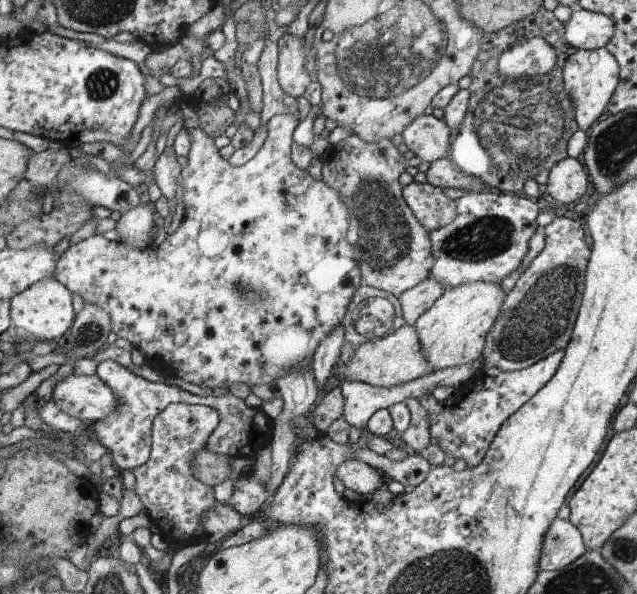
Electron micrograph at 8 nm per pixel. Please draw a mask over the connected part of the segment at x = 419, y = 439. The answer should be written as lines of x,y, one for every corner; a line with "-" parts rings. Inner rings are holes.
407,398
403,403
411,410
412,422
402,433
402,440
416,453
420,453
432,444
429,414
417,398

